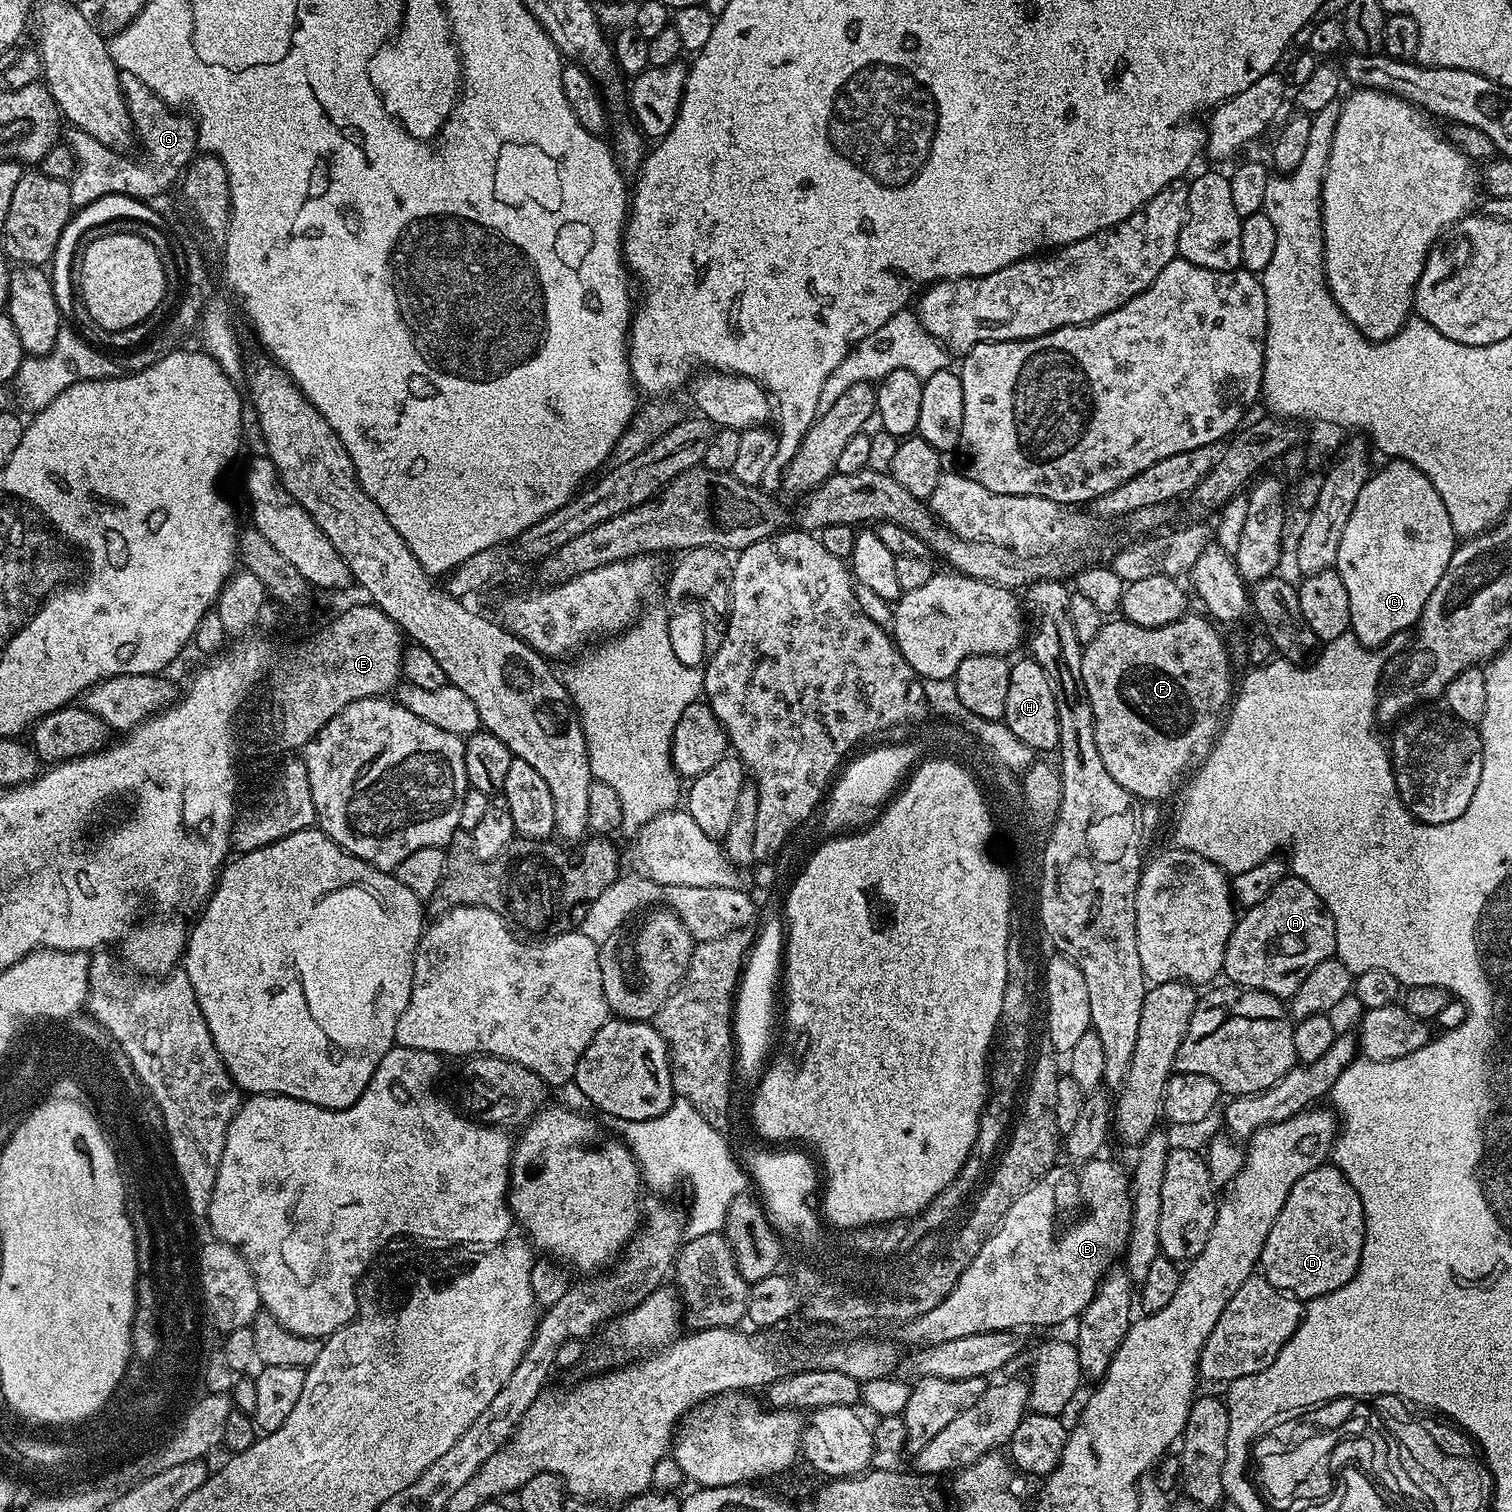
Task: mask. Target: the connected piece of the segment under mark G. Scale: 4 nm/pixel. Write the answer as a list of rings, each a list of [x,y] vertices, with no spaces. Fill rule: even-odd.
[[[121,72],[120,85],[138,144],[144,147],[144,157],[135,160],[128,156],[132,154],[117,154],[102,142],[90,138],[90,134],[80,128],[72,128],[69,136],[67,133],[66,143],[76,156],[77,170],[70,181],[73,209],[84,208],[106,195],[126,195],[136,200],[155,201],[155,196],[162,195],[172,183],[175,185],[181,179],[182,173],[197,155],[196,121],[191,115],[158,98],[158,94],[135,74]]]

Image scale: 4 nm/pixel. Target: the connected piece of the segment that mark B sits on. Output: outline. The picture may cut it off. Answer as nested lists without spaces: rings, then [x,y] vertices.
[[[1095,1158],[1083,1162],[1073,1163],[1073,1168],[1060,1168],[1054,1166],[1045,1174],[1045,1176],[1037,1180],[1021,1196],[1012,1203],[1010,1210],[1002,1218],[1002,1222],[997,1226],[992,1237],[982,1246],[982,1250],[978,1250],[978,1254],[974,1258],[974,1262],[970,1262],[970,1266],[966,1266],[966,1270],[962,1274],[962,1278],[958,1278],[958,1282],[954,1286],[954,1290],[950,1290],[950,1294],[938,1306],[934,1306],[934,1310],[926,1310],[926,1314],[922,1314],[918,1318],[908,1321],[907,1327],[903,1327],[897,1323],[894,1328],[897,1341],[904,1341],[915,1346],[927,1346],[930,1344],[941,1344],[947,1340],[954,1338],[962,1338],[970,1334],[982,1334],[983,1332],[1006,1332],[1009,1330],[1021,1330],[1029,1324],[1032,1328],[1044,1328],[1047,1324],[1064,1324],[1067,1320],[1075,1321],[1084,1308],[1092,1301],[1096,1293],[1096,1287],[1100,1285],[1101,1280],[1108,1275],[1112,1264],[1117,1263],[1118,1257],[1128,1246],[1128,1233],[1132,1230],[1132,1197],[1130,1195],[1130,1176],[1127,1171],[1124,1172],[1116,1164],[1111,1164],[1103,1158]]]

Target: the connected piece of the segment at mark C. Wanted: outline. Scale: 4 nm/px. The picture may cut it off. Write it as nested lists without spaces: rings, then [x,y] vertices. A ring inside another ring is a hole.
[[[1392,458],[1387,463],[1385,468],[1380,468],[1377,472],[1375,469],[1362,486],[1362,494],[1358,494],[1358,502],[1354,502],[1354,510],[1350,510],[1346,530],[1342,530],[1342,542],[1338,542],[1338,558],[1334,565],[1334,571],[1342,578],[1342,586],[1346,586],[1346,594],[1350,597],[1350,622],[1352,623],[1350,631],[1359,644],[1364,645],[1365,648],[1375,649],[1384,646],[1380,644],[1386,643],[1391,636],[1396,636],[1407,628],[1409,631],[1420,619],[1430,594],[1434,594],[1434,586],[1438,586],[1442,574],[1448,569],[1448,563],[1458,543],[1456,531],[1450,522],[1450,514],[1446,514],[1446,505],[1442,503],[1442,498],[1438,498],[1438,490],[1434,490],[1434,482],[1430,482],[1430,478],[1426,478],[1426,474],[1422,474],[1422,470],[1415,468],[1409,460]]]

